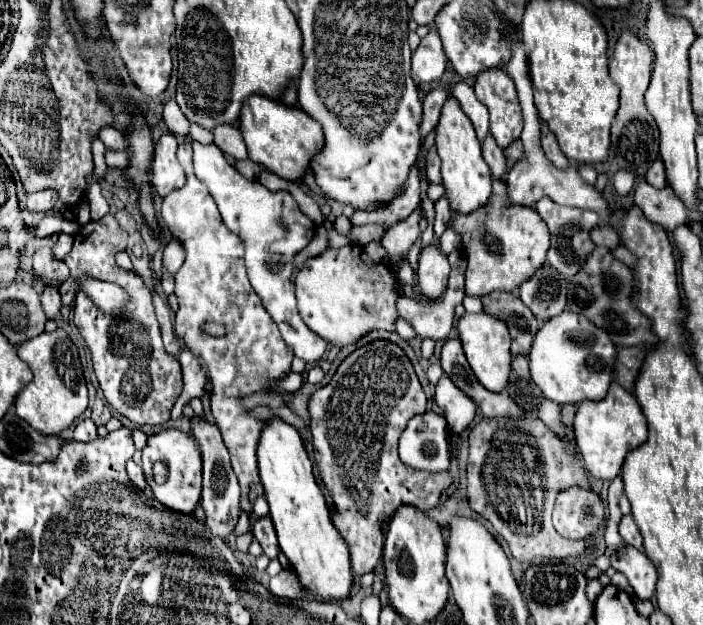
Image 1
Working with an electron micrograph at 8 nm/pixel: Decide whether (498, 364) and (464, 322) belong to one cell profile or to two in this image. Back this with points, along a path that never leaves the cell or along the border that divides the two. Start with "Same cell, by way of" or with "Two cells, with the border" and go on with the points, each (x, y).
Same cell, by way of (482, 346)

